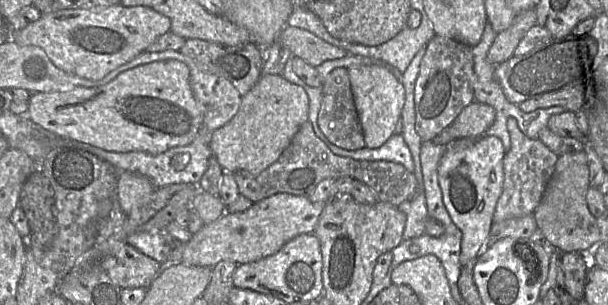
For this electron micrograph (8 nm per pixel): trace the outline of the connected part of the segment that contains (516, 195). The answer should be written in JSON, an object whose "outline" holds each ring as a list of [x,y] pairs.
{"outline":[[[514,118],[507,121],[507,129],[511,145],[503,159],[503,185],[495,206],[493,223],[533,215],[556,164],[556,157],[547,148],[535,138],[528,139],[519,131],[517,121]]]}

